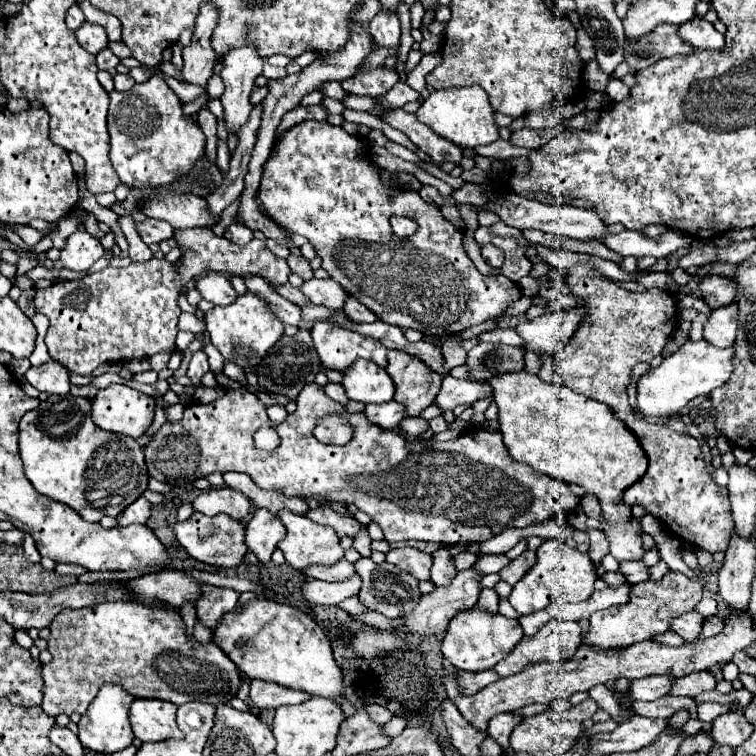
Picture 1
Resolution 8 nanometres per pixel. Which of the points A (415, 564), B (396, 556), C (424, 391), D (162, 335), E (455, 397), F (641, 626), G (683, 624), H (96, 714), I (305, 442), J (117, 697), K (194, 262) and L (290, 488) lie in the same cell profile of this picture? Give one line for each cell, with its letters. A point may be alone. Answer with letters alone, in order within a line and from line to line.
A B
C
D K
E
F
G
H J
I L

